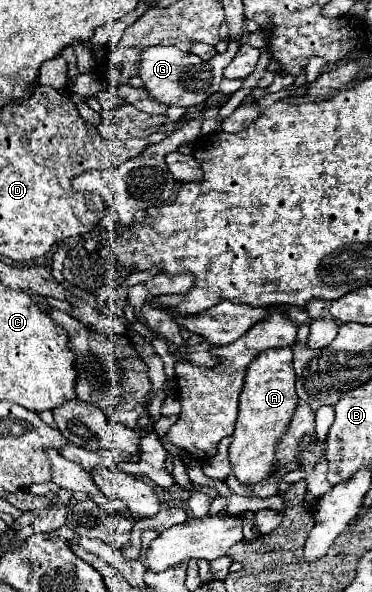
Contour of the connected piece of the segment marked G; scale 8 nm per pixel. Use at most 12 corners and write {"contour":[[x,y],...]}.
{"contour":[[241,43],[209,61],[147,47],[139,79],[165,105],[197,107],[219,91]]}

